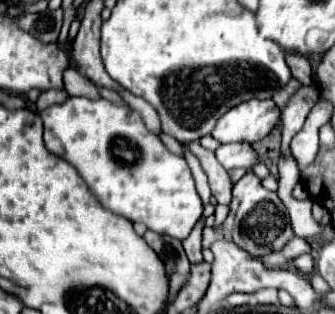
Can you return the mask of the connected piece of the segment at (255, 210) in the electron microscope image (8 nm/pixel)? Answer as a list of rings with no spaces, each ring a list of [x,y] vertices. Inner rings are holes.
[[[246,173],[234,185],[234,197],[229,207],[228,216],[220,228],[204,227],[202,231],[203,248],[210,248],[214,241],[225,239],[246,249],[250,255],[266,255],[270,251],[282,251],[284,245],[294,237],[286,207],[282,205],[276,193],[262,187],[260,179],[254,173]]]

